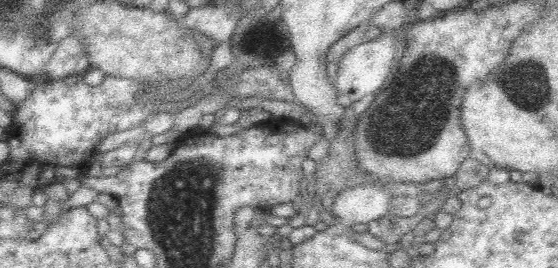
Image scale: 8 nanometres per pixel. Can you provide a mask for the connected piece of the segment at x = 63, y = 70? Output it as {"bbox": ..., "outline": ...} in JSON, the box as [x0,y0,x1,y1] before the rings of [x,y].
{"bbox":[43,34,91,81],"outline":[[[71,34],[58,41],[57,48],[43,71],[44,78],[55,81],[57,78],[70,75],[84,75],[91,67],[87,60],[87,51],[83,46],[83,41],[77,40],[77,35]]]}

